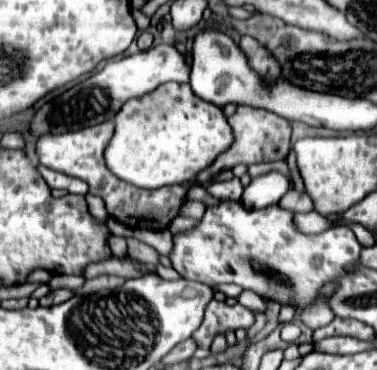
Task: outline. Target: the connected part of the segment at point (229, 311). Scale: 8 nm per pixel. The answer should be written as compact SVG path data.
M211 300L205 310L205 320L201 328L191 338L197 342L197 348L209 348L217 334L225 334L237 328L251 328L253 322L255 314L239 302L229 306L227 302Z

